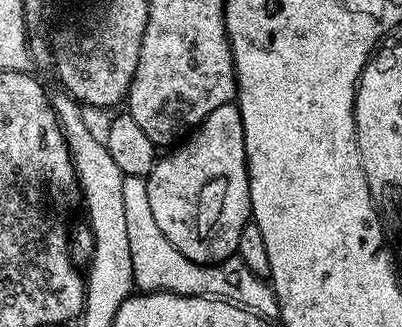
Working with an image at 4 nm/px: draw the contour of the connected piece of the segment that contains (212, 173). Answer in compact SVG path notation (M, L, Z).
M232 102L218 106L218 110L211 112L198 126L198 130L165 152L168 153L165 156L163 153L157 159L152 173L146 178L150 194L150 214L154 214L158 230L162 230L162 234L166 234L172 245L186 254L186 258L199 264L216 264L219 260L235 256L238 238L242 238L242 230L252 220L248 159L239 108Z

